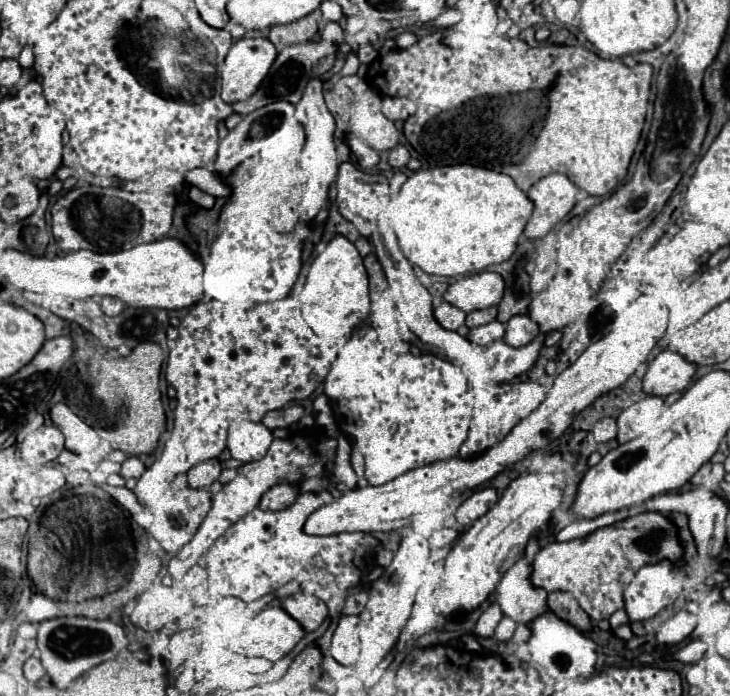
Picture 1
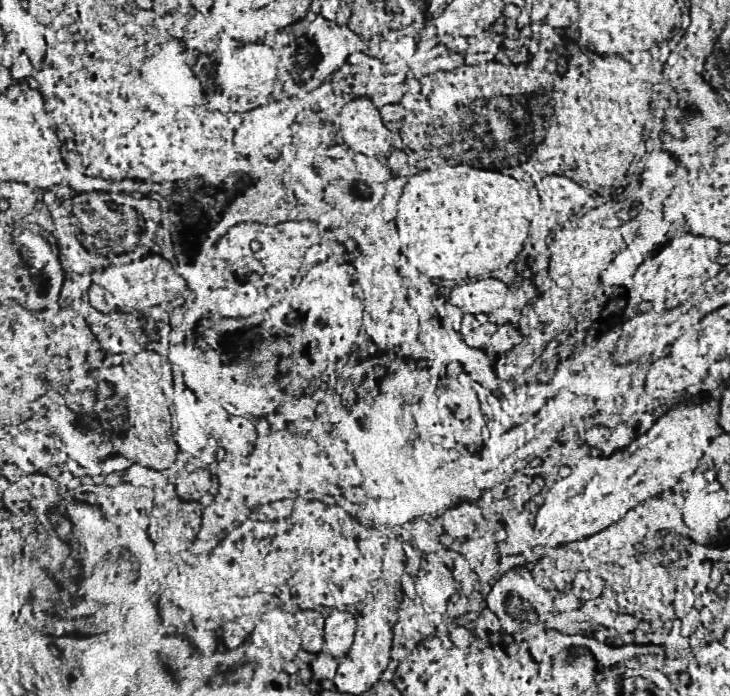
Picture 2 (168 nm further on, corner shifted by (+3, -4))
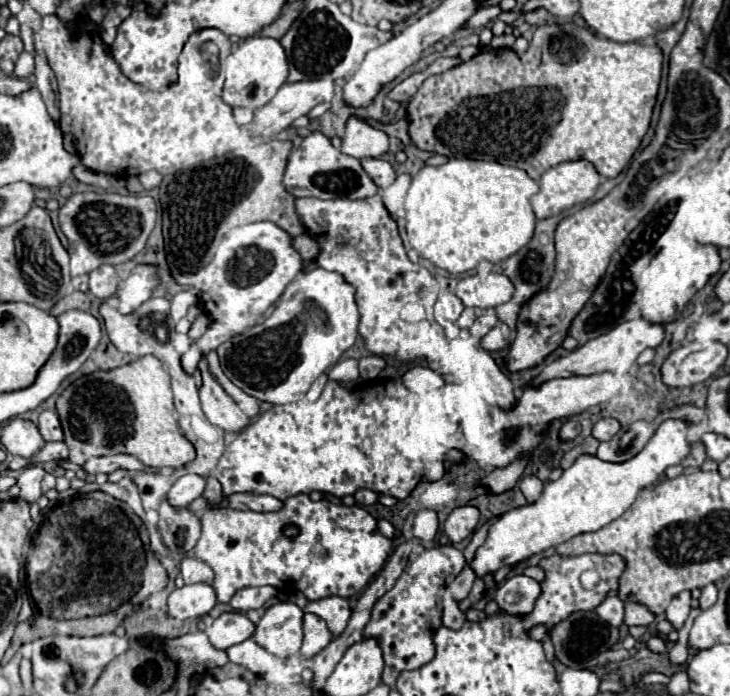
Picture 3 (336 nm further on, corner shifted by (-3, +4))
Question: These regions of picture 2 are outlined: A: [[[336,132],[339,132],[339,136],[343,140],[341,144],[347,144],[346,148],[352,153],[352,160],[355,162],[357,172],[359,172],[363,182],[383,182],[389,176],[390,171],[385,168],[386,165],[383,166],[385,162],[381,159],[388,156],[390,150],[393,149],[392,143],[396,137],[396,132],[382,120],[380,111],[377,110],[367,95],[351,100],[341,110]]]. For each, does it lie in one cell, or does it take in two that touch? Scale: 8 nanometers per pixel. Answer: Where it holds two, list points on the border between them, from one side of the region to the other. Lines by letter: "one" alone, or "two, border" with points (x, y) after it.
A: two, border (352, 153), (359, 151), (365, 155), (371, 155), (380, 159)

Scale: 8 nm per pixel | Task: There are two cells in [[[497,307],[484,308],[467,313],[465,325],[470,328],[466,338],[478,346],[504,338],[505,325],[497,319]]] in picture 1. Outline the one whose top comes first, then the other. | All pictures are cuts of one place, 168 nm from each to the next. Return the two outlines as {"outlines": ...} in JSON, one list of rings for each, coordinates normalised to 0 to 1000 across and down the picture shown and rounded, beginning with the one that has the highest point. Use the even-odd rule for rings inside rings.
{"outlines":[[[[677,440],[642,448],[640,450],[637,467],[644,473],[653,471],[655,468],[663,468],[663,466],[681,460],[681,451],[681,441]]],[[[675,460],[668,466],[663,466],[663,468],[655,468],[653,471],[644,473],[638,486],[644,491],[649,494],[655,494],[655,497],[666,497],[666,494],[671,494],[673,491],[678,491],[679,489],[685,489],[685,486],[690,486],[692,480],[692,467],[685,464],[685,461]]]]}

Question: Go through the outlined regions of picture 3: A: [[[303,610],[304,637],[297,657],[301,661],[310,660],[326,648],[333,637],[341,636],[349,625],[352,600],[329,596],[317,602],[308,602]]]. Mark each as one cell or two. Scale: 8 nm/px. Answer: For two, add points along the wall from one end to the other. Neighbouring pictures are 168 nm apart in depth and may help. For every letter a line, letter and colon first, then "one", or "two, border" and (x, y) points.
A: two, border (304, 613), (310, 612), (318, 615), (334, 636)

